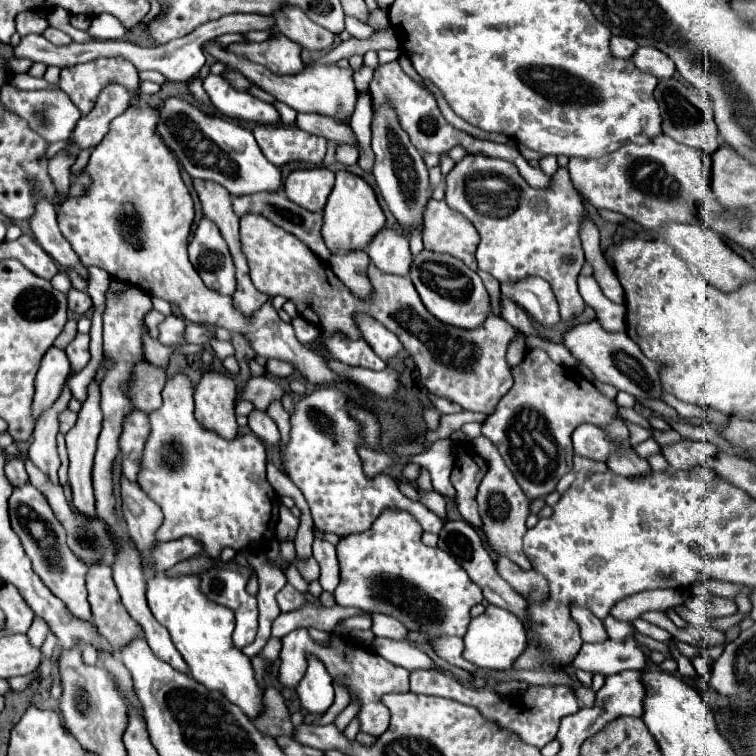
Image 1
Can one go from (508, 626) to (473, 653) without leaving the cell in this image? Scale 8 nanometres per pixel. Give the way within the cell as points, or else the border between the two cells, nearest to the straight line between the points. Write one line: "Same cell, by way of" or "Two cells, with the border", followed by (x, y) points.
Same cell, by way of (493, 640)

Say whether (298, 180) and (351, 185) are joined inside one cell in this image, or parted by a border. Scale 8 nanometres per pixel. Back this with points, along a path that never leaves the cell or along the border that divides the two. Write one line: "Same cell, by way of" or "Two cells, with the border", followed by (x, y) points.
Two cells, with the border (321, 213), (323, 212), (324, 206), (326, 206), (328, 198), (330, 197), (332, 190), (334, 189), (335, 174)

